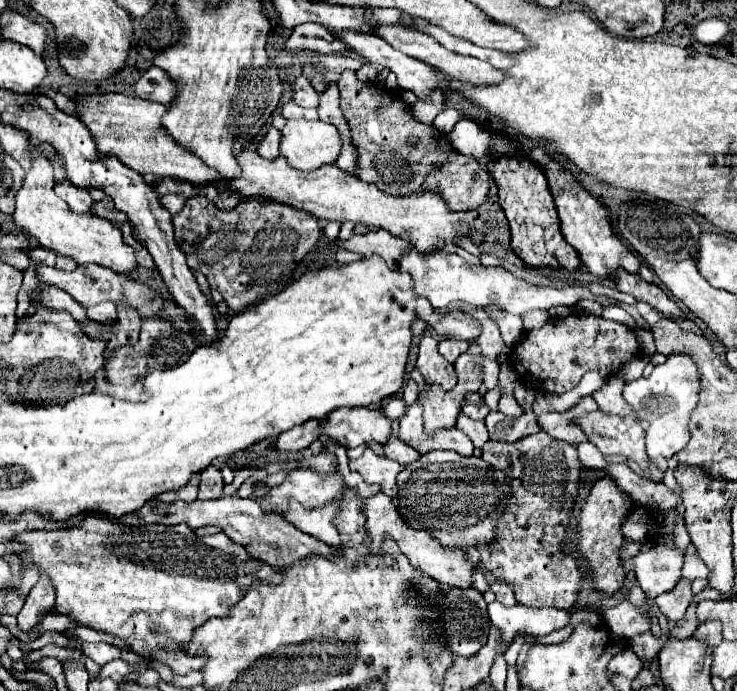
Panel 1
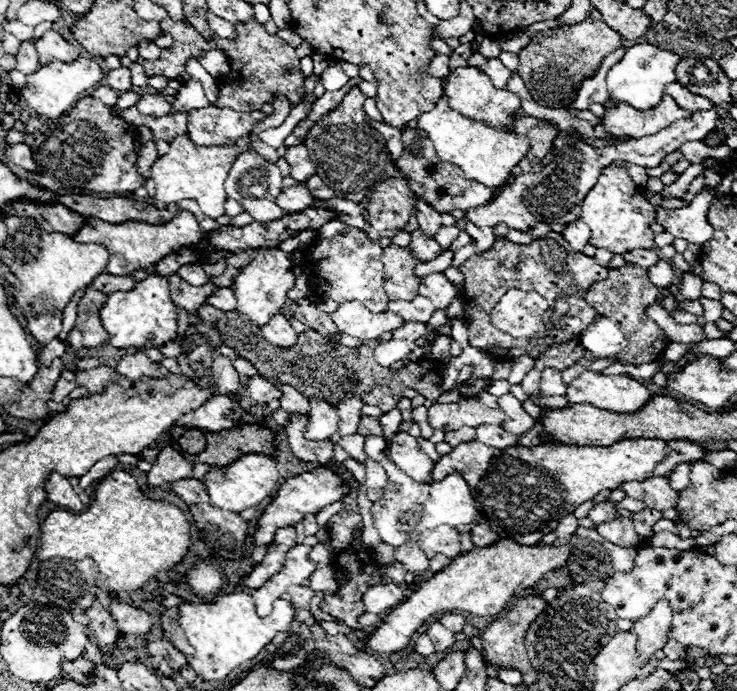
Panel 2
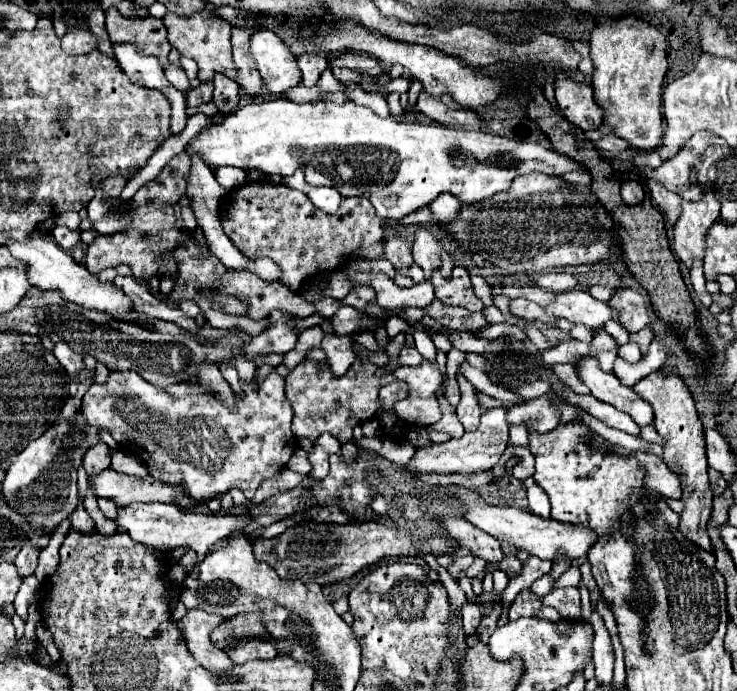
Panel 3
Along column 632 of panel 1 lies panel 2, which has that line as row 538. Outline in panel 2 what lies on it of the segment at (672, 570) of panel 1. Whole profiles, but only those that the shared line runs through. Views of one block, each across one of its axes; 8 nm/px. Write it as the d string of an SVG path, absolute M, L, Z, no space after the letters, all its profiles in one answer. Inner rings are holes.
M570 514L568 518L560 520L560 524L556 528L556 536L560 542L568 542L576 534L576 530L578 530L578 520L574 514Z

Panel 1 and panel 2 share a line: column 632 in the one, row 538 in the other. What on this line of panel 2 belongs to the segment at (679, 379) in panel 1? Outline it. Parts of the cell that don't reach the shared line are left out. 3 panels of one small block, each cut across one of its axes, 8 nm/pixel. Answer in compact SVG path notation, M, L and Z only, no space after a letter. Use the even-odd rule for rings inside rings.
M366 436L364 440L364 452L370 460L378 462L384 466L388 474L388 484L384 488L384 494L380 500L372 504L372 518L374 518L374 528L378 530L382 542L390 546L402 546L406 542L406 536L416 536L424 530L448 524L452 528L460 524L472 524L478 516L476 510L476 500L470 494L468 484L460 474L448 474L440 482L432 484L416 484L412 482L398 466L392 464L392 460L386 456L386 442L382 436Z

